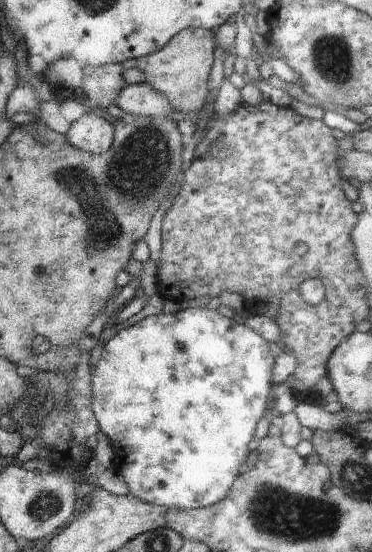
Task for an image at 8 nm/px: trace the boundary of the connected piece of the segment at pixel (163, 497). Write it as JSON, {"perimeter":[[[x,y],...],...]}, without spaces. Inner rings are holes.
{"perimeter":[[[208,307],[182,309],[175,313],[158,314],[143,318],[142,321],[118,331],[109,339],[102,349],[92,379],[92,407],[96,421],[101,424],[102,433],[110,439],[114,453],[113,467],[120,472],[130,495],[160,507],[174,509],[201,508],[216,505],[229,494],[238,475],[246,471],[246,463],[250,463],[250,447],[254,447],[254,439],[258,439],[258,423],[266,419],[267,412],[275,407],[273,367],[279,352],[276,343],[266,339],[262,331],[252,331],[245,324],[236,323],[234,318],[224,317],[217,310],[210,311]]]}

